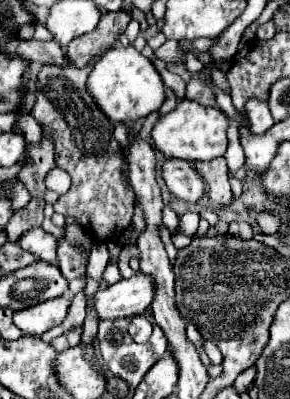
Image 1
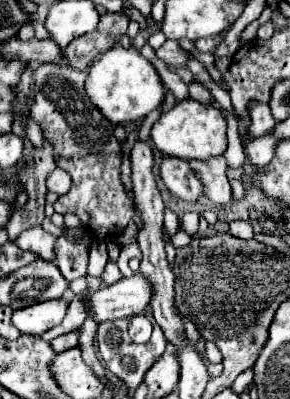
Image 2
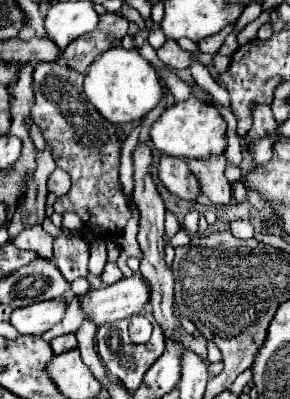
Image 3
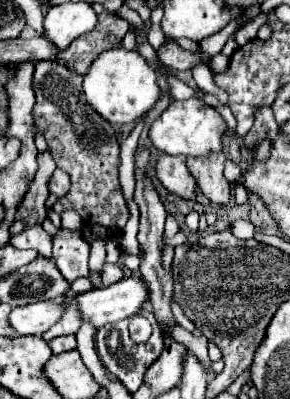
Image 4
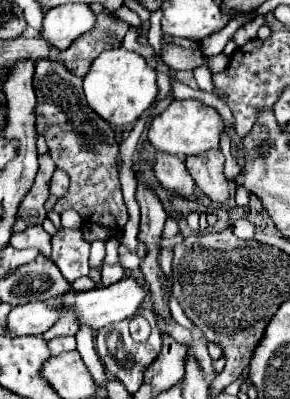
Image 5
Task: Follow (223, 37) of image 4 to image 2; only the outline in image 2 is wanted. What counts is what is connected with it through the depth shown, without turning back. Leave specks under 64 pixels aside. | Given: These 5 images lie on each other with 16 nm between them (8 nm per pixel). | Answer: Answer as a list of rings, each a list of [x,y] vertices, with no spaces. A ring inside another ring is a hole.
[[[229,27],[225,28],[220,34],[215,37],[201,38],[194,41],[195,48],[198,52],[213,53],[215,48],[220,44],[223,36],[229,30]]]

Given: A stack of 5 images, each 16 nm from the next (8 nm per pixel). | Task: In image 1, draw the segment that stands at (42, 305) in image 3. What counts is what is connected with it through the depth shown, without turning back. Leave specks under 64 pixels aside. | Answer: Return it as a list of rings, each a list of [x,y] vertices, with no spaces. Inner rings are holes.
[[[54,298],[54,300],[46,300],[40,304],[34,304],[30,308],[18,310],[12,316],[12,322],[24,332],[24,334],[32,334],[32,336],[40,336],[46,330],[58,326],[64,318],[66,312],[70,308],[70,300],[68,298]]]

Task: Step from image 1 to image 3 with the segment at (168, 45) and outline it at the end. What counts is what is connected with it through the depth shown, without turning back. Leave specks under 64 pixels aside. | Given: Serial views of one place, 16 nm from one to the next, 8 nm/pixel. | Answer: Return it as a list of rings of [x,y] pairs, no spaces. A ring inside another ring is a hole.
[[[168,39],[156,53],[161,61],[174,69],[187,69],[193,61],[198,61],[193,53],[183,50],[177,41],[172,39]]]

